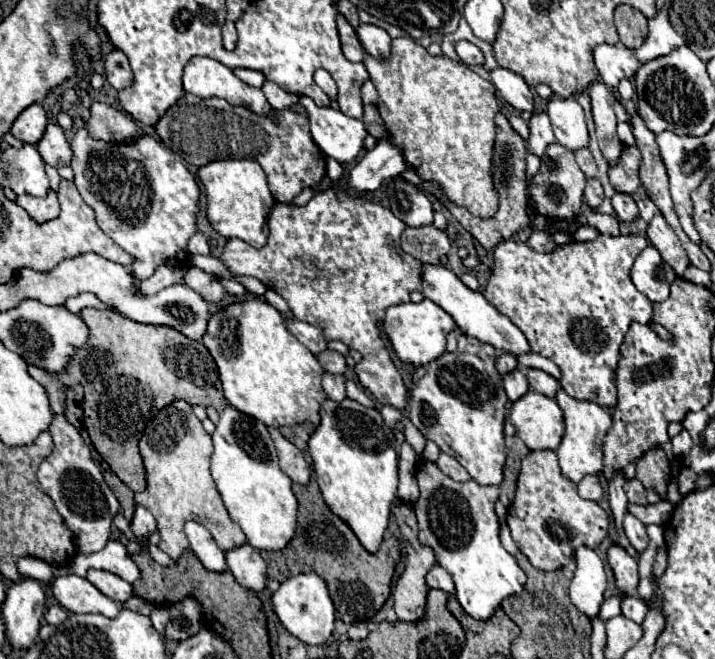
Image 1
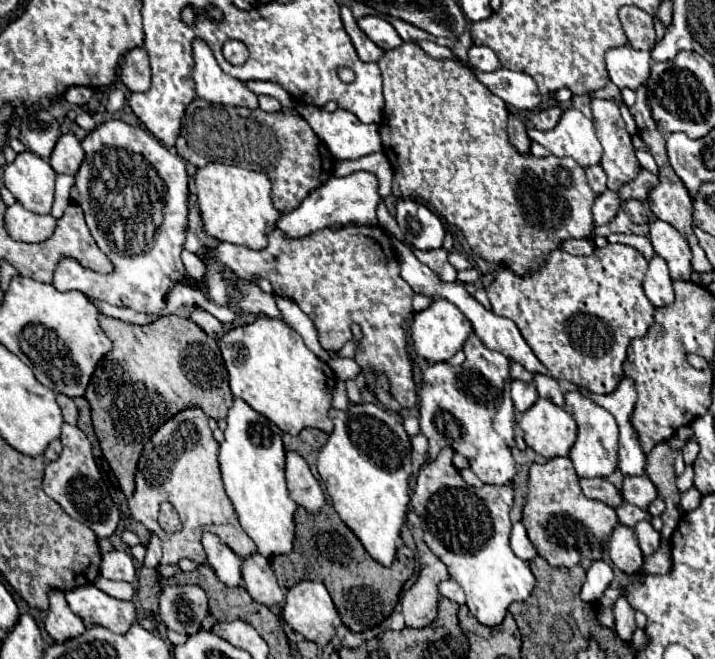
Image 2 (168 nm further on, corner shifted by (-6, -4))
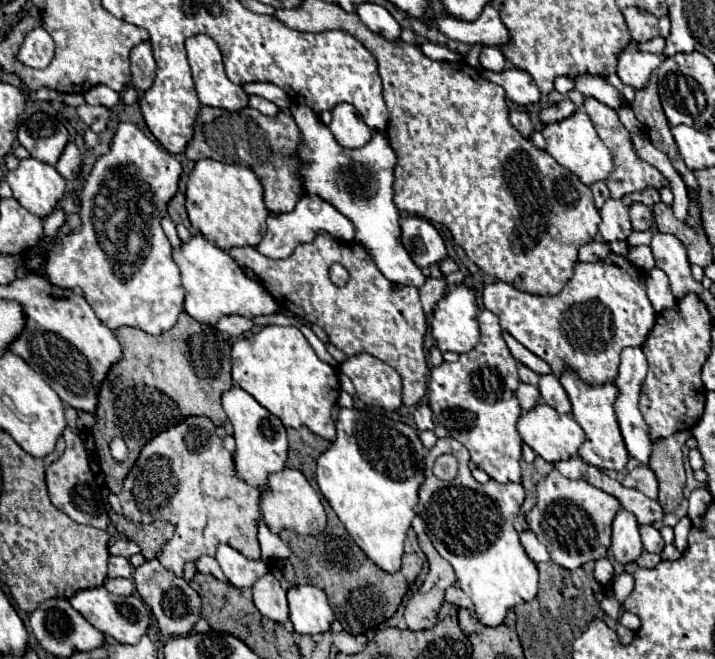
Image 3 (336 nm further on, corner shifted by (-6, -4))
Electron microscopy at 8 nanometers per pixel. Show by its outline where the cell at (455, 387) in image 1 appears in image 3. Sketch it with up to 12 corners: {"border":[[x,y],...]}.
{"border":[[499,319],[431,369],[437,437],[499,483],[519,483],[517,361]]}

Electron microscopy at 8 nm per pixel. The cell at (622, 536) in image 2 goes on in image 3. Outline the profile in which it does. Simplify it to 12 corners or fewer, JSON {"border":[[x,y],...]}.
{"border":[[619,511],[613,521],[611,551],[629,565],[643,553],[635,515]]}

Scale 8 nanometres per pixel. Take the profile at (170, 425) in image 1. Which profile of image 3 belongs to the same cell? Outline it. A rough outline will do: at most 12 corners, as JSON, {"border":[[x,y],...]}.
{"border":[[207,417],[151,439],[109,503],[175,523],[179,577],[219,543],[259,559],[259,493]]}

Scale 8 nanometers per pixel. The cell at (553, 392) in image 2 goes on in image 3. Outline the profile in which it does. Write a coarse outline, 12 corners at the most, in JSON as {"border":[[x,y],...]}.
{"border":[[539,379],[541,399],[559,413],[571,413],[569,397],[559,379]]}

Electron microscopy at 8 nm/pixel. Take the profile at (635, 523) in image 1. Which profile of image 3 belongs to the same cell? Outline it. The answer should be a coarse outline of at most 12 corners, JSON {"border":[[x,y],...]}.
{"border":[[641,525],[645,551],[661,553],[665,541],[653,525]]}

